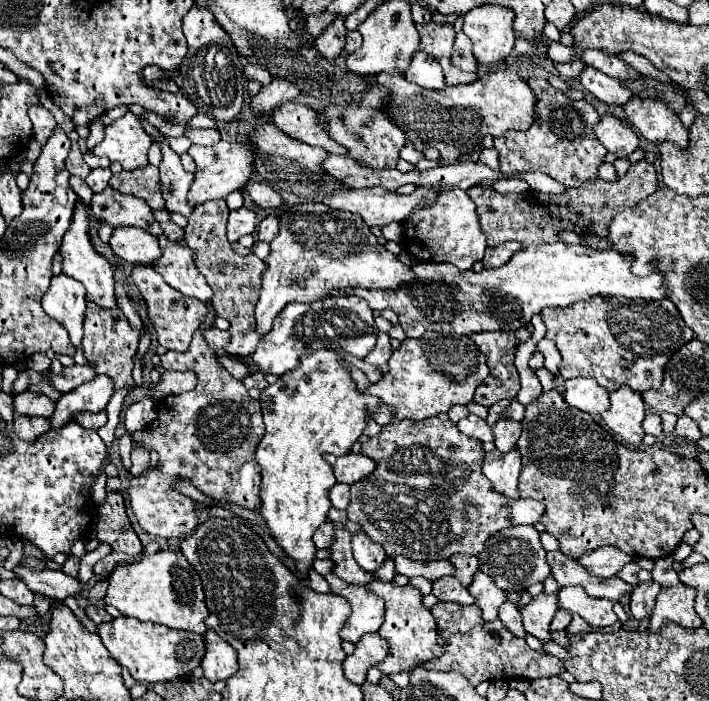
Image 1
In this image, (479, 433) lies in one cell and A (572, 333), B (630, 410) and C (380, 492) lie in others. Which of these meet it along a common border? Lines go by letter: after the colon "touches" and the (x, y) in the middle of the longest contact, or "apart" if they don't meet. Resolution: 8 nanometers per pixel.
A: apart
B: apart
C: touches (466, 434)

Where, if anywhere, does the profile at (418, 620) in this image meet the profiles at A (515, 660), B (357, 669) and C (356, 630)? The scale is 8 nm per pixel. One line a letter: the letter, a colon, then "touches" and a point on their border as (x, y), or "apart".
A: touches (437, 639)
B: touches (387, 646)
C: touches (383, 601)

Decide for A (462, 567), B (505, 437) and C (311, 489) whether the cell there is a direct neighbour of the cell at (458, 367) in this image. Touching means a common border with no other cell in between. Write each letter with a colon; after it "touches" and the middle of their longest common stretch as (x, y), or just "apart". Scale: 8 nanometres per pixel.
A: apart
B: apart
C: touches (377, 406)

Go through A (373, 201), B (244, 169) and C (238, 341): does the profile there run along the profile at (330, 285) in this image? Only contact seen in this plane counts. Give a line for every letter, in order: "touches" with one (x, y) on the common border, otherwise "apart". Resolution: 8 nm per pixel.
A: touches (343, 210)
B: apart
C: touches (258, 299)

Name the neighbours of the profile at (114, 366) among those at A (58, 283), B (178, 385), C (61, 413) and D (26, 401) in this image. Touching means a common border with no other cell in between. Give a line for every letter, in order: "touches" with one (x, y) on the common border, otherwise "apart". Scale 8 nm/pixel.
A: touches (83, 325)
B: apart
C: touches (110, 378)
D: apart

